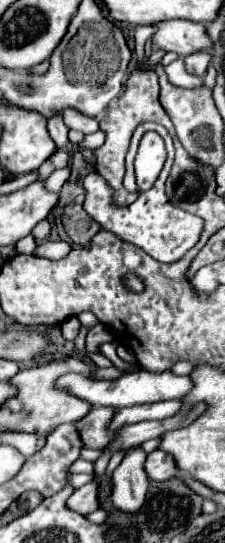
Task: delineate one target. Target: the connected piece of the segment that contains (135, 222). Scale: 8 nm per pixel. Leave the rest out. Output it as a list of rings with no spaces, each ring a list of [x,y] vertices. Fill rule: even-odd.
[[[141,123],[135,133],[133,133],[133,139],[131,139],[131,145],[129,145],[129,151],[127,151],[127,173],[125,173],[125,181],[123,181],[123,187],[127,191],[137,191],[137,183],[135,183],[135,171],[133,171],[133,159],[135,159],[135,153],[137,153],[137,145],[139,145],[139,139],[145,131],[149,129],[155,129],[155,131],[161,131],[161,137],[165,139],[165,147],[167,147],[167,161],[165,161],[165,167],[159,175],[159,179],[155,181],[155,185],[141,193],[139,199],[131,205],[125,205],[125,207],[119,207],[115,205],[115,201],[111,199],[113,197],[113,189],[109,187],[107,181],[103,181],[103,177],[99,177],[97,173],[91,173],[85,177],[85,191],[87,191],[87,197],[85,197],[85,203],[83,203],[83,209],[101,225],[101,229],[105,231],[111,231],[115,233],[119,239],[127,241],[127,243],[133,243],[135,247],[143,249],[145,253],[149,253],[153,259],[157,261],[163,261],[163,263],[171,263],[171,261],[177,261],[181,259],[197,241],[199,241],[199,231],[203,229],[203,219],[183,211],[183,209],[177,209],[169,203],[167,195],[165,195],[165,179],[171,171],[171,163],[173,163],[173,139],[171,135],[167,133],[167,129],[163,125],[157,125],[157,123]]]

